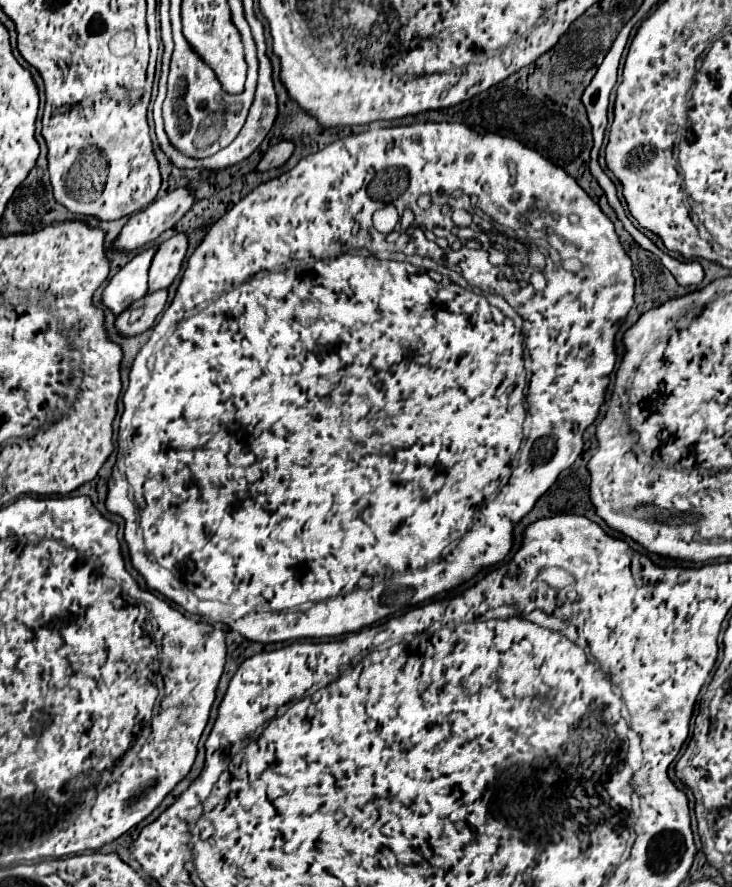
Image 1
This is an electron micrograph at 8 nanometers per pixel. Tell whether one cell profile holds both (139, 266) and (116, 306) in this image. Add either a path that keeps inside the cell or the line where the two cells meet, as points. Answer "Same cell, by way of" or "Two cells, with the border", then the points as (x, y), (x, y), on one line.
Same cell, by way of (124, 286)

